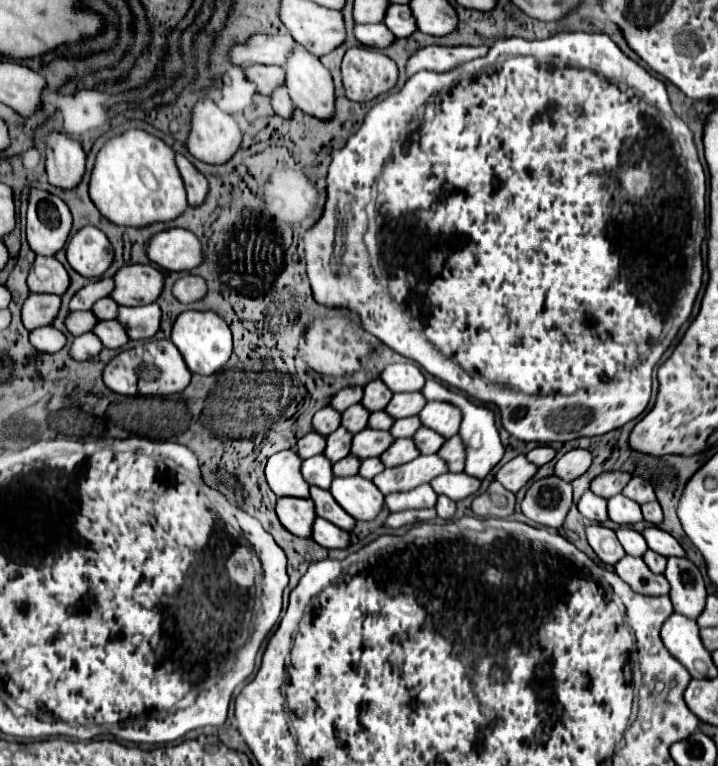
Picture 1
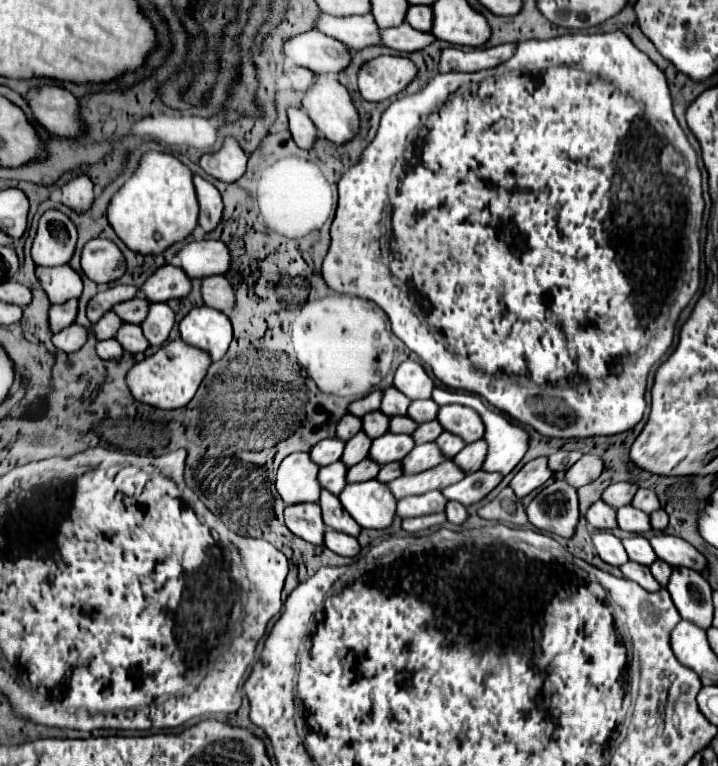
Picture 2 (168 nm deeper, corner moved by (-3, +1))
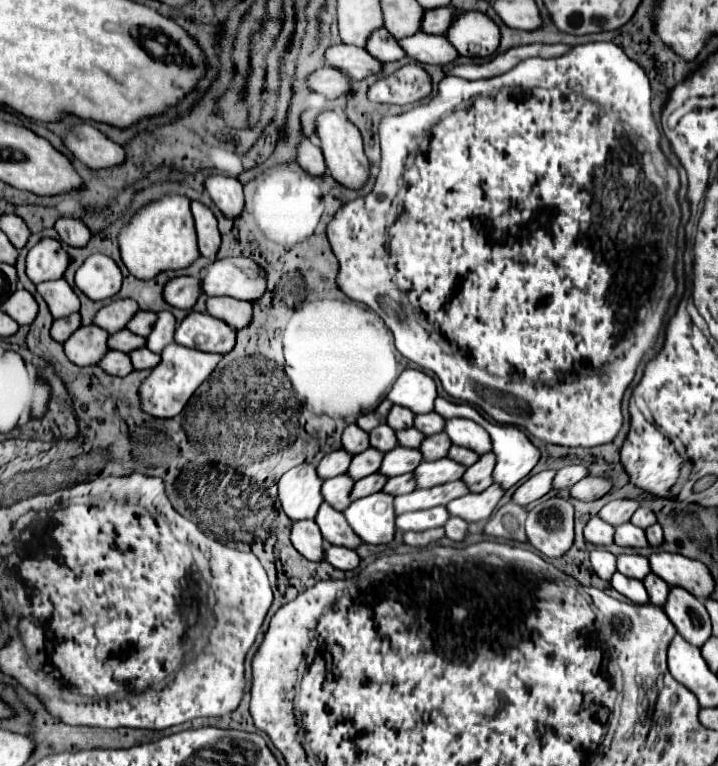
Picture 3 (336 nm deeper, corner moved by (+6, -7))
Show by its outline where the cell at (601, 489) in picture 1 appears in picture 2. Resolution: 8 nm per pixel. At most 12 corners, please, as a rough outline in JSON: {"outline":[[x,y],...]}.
{"outline":[[612,483],[604,489],[602,501],[618,509],[628,505],[636,483]]}

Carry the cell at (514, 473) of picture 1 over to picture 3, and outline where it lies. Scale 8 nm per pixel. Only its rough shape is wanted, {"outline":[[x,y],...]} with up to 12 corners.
{"outline":[[543,471],[517,487],[513,501],[525,505],[553,489],[555,471]]}

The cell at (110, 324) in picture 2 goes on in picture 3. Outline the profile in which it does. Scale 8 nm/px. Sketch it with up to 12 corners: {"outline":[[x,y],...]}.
{"outline":[[127,329],[111,335],[109,349],[131,353],[145,347],[145,337]]}

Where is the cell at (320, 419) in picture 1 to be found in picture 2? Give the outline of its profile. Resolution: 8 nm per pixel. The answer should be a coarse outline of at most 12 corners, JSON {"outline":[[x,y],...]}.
{"outline":[[346,413],[336,423],[336,437],[348,441],[362,429],[362,419]]}

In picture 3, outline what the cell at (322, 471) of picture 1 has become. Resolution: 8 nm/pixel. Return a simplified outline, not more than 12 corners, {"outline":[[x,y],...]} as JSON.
{"outline":[[339,475],[323,481],[323,499],[337,511],[351,505],[353,479]]}

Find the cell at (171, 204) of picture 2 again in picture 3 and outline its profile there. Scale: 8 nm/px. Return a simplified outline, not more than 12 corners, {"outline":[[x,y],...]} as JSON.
{"outline":[[167,195],[121,229],[143,281],[199,257],[189,199]]}

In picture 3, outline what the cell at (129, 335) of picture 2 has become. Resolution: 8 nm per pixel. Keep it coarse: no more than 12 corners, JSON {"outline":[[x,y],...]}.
{"outline":[[147,347],[129,353],[135,369],[153,369],[161,363]]}

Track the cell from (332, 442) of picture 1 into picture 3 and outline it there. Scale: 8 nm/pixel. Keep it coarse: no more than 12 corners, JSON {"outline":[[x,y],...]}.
{"outline":[[369,447],[353,457],[349,475],[357,481],[377,473],[381,451]]}

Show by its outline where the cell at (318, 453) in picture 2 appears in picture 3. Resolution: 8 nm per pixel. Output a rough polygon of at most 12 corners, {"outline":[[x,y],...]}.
{"outline":[[345,449],[321,459],[317,473],[321,479],[347,473],[353,455]]}

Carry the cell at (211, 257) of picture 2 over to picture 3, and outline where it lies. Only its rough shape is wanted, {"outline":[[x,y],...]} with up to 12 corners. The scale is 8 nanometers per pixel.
{"outline":[[247,257],[215,261],[205,295],[259,301],[265,269]]}

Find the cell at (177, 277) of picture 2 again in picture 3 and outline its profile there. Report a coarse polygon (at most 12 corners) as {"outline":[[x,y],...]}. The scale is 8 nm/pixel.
{"outline":[[199,277],[165,285],[165,301],[191,309],[201,295]]}

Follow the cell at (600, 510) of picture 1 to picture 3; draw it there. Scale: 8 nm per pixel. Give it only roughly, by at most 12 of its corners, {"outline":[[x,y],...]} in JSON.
{"outline":[[591,517],[585,539],[597,547],[613,543],[615,529]]}

